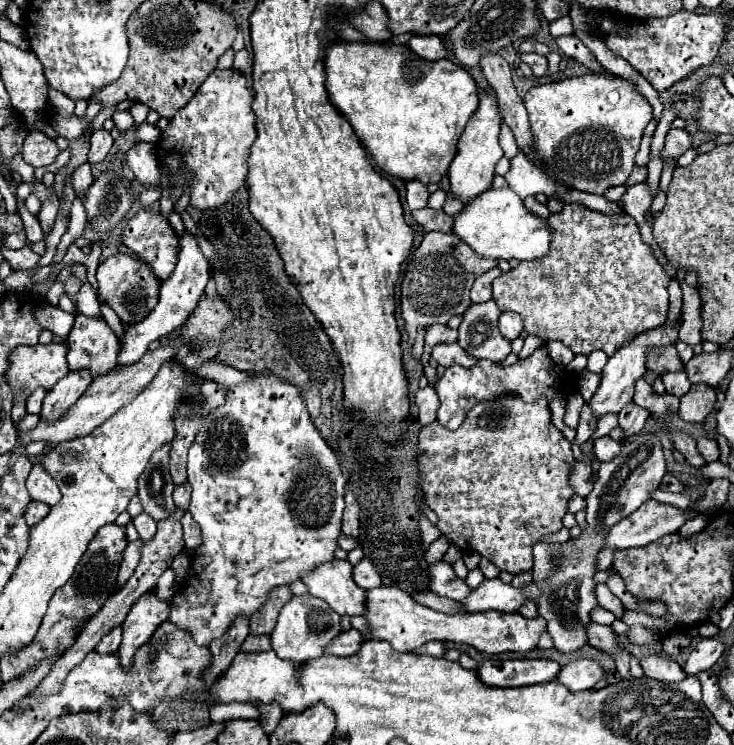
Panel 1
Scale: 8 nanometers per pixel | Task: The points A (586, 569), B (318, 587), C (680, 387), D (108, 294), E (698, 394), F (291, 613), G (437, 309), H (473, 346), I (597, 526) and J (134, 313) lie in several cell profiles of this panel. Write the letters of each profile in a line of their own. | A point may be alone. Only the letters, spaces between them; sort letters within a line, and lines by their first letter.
A I
B
C
D J
E
F
G
H

